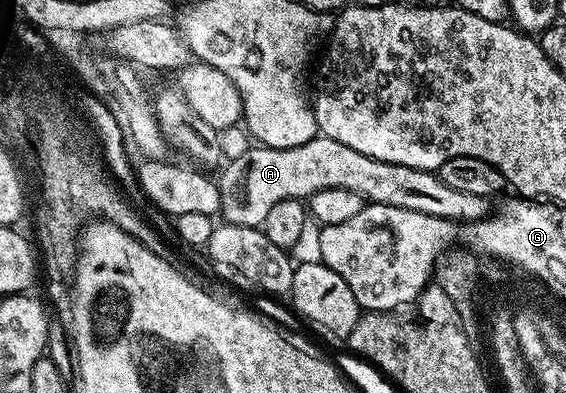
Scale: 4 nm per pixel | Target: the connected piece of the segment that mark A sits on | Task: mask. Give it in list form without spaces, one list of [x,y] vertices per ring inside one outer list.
[[[321,134],[295,148],[270,149],[259,144],[253,147],[234,157],[228,164],[226,162],[222,174],[218,176],[220,216],[227,225],[261,227],[266,215],[278,202],[306,200],[316,191],[328,187],[350,190],[369,203],[410,208],[410,212],[422,212],[426,216],[438,216],[461,224],[481,222],[490,213],[489,199],[474,196],[474,192],[450,188],[439,173],[374,160]]]

